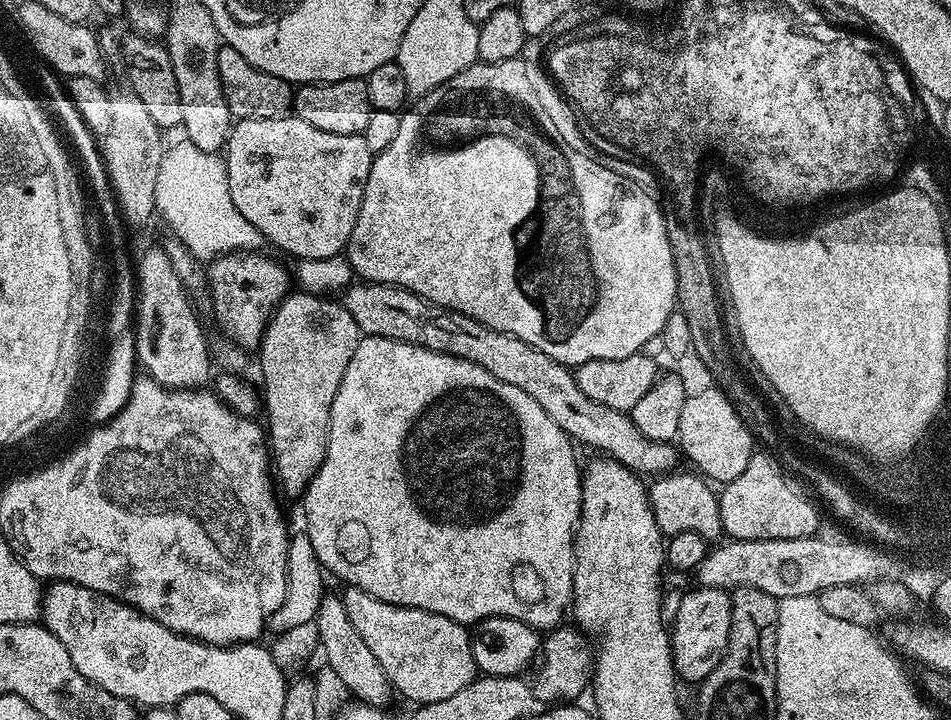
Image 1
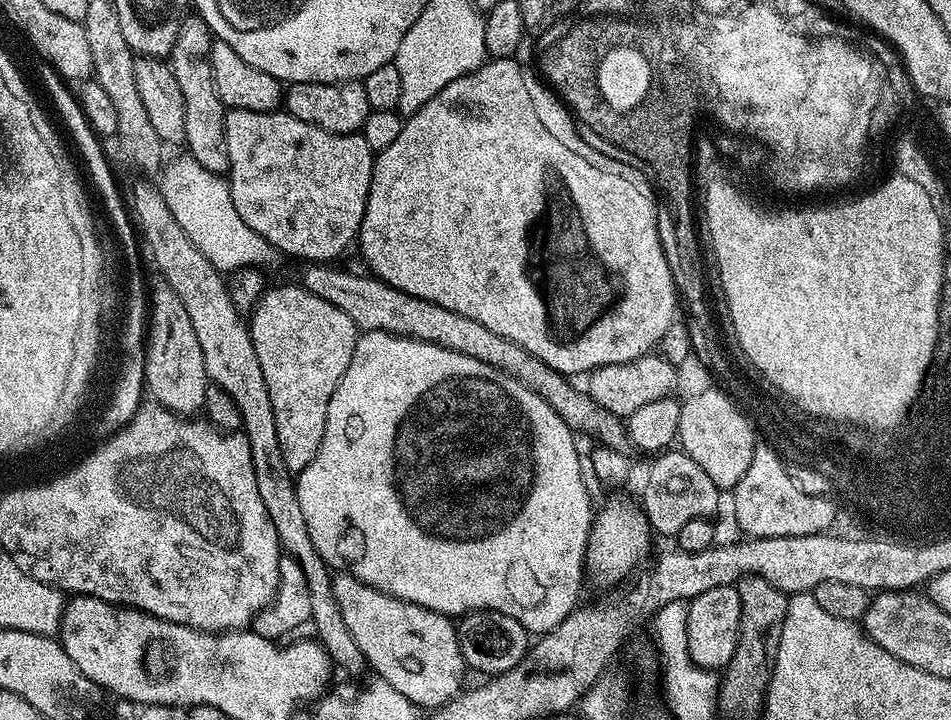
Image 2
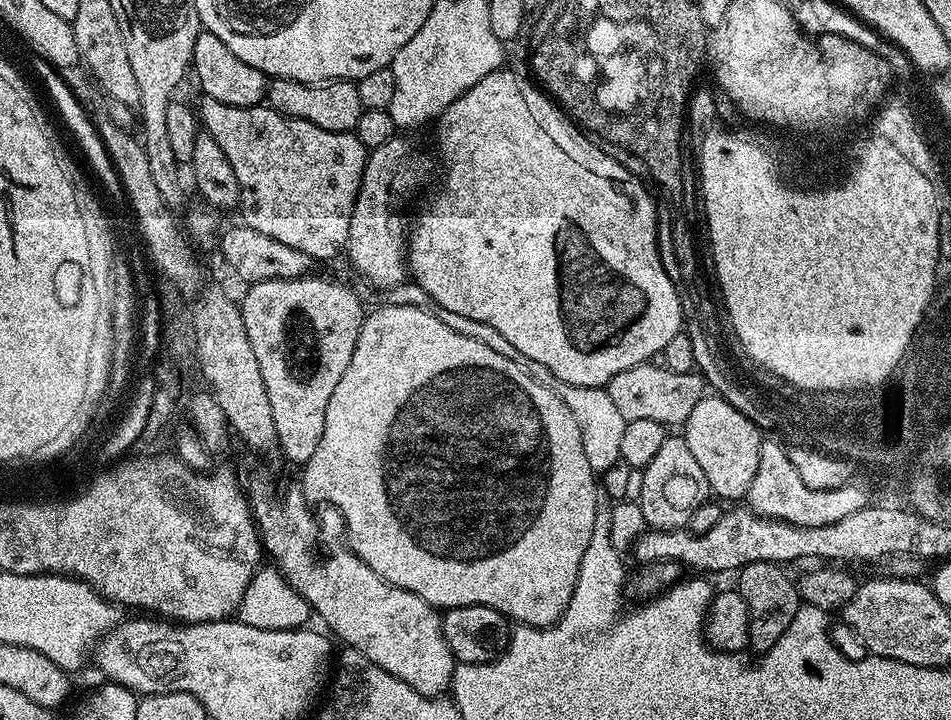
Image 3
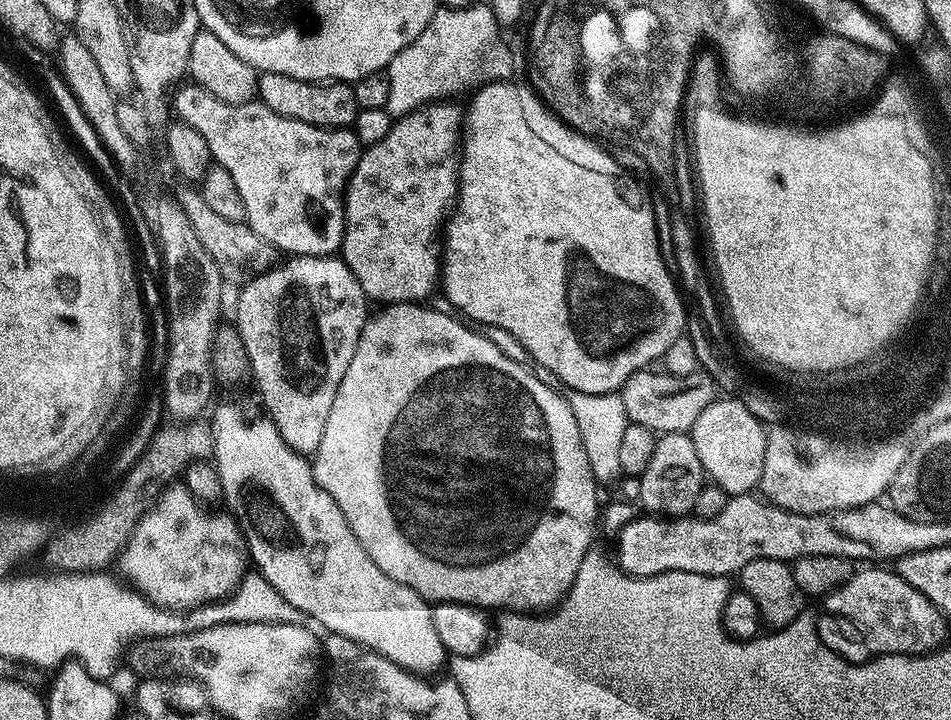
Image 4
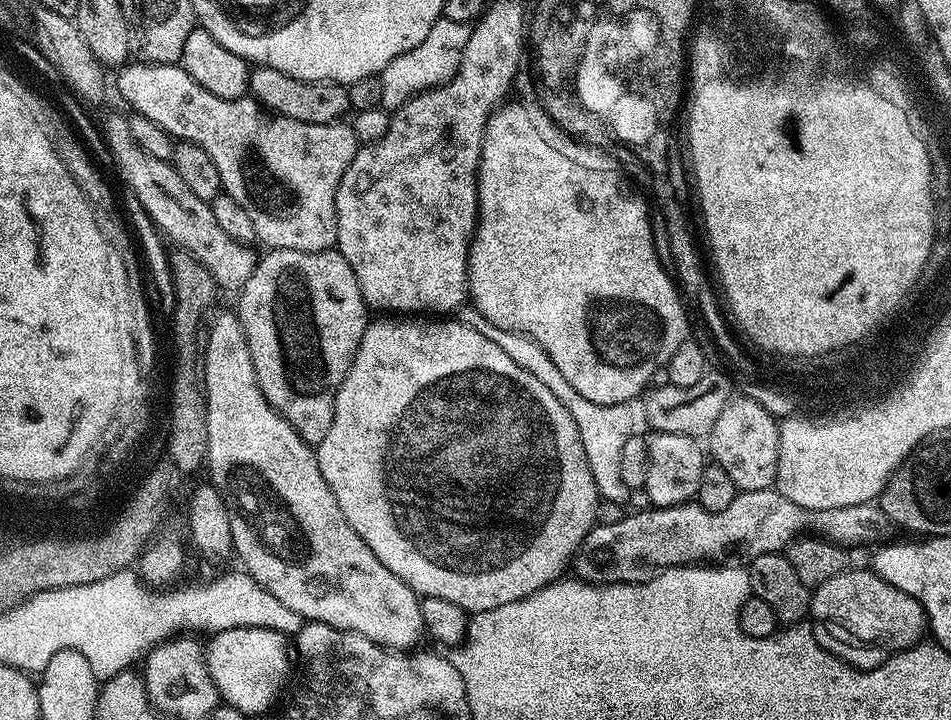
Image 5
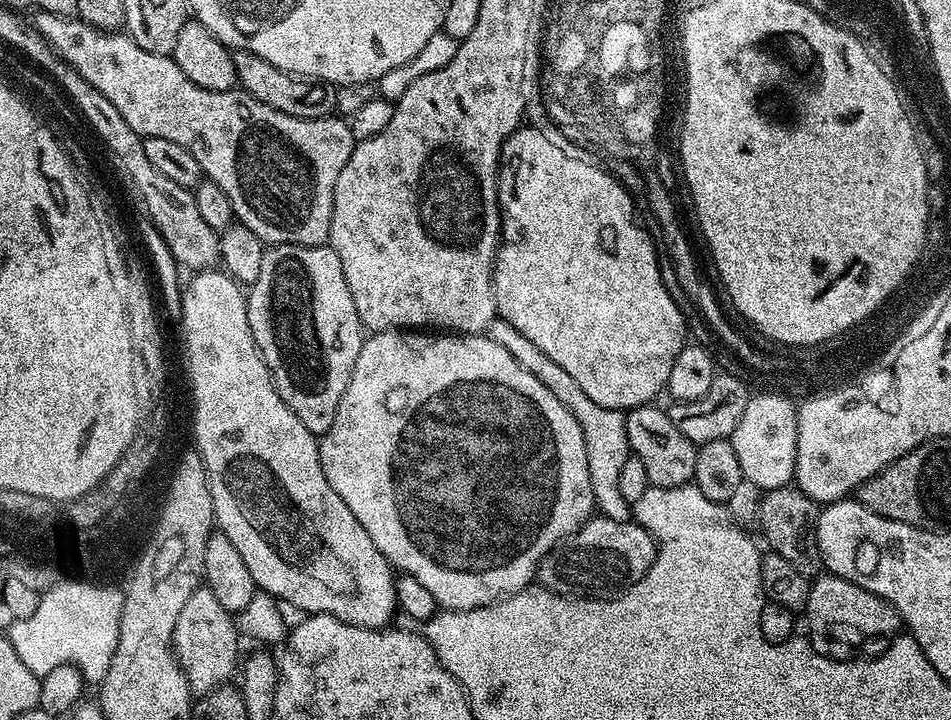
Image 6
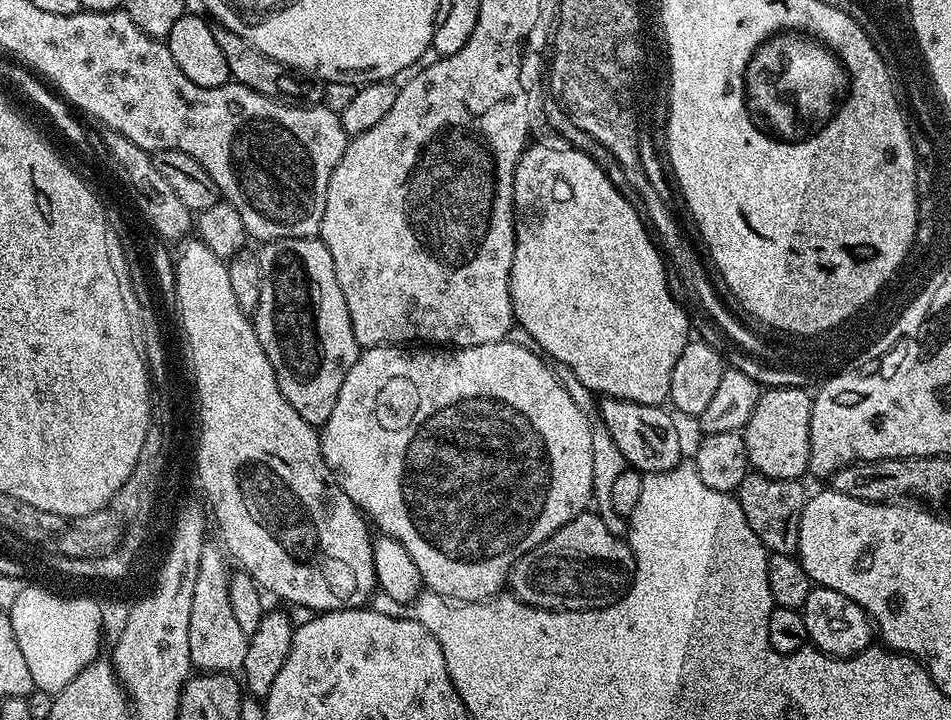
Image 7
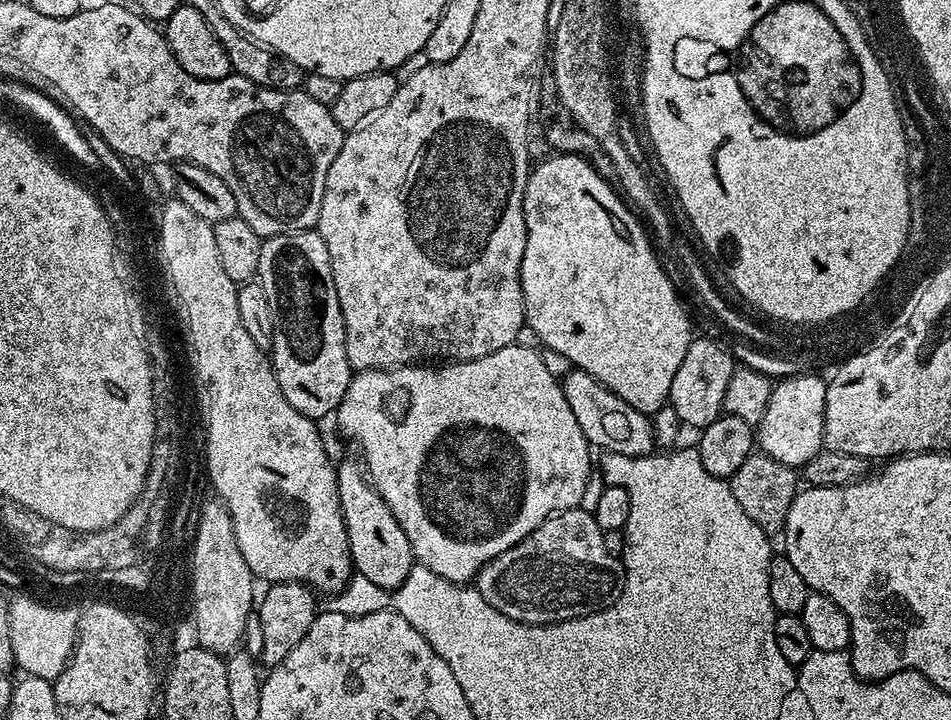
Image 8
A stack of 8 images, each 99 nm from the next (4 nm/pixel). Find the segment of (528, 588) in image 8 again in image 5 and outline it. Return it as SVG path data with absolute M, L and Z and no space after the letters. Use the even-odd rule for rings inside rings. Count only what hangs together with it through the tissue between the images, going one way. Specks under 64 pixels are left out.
M775 487L762 490L740 492L721 512L711 512L700 504L687 502L674 505L670 508L649 507L649 512L636 512L633 516L624 516L621 520L612 520L609 524L603 522L593 526L582 543L576 547L576 554L570 561L570 568L575 579L583 580L586 584L638 584L649 579L648 564L653 564L653 569L663 570L687 565L689 562L700 562L703 556L724 556L727 552L737 552L743 558L751 558L766 552L784 552L789 545L789 540L797 532L807 529L823 539L834 544L849 546L854 540L864 539L872 530L872 524L882 520L882 512L875 503L855 504L842 506L834 510L814 510L808 512L802 506L790 502Z

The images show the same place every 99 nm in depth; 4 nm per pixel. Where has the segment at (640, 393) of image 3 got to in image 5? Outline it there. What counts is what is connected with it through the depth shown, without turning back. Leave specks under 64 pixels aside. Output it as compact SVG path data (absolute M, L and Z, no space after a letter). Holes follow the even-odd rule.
M708 370L701 380L694 382L694 386L674 386L664 382L661 383L661 388L653 387L643 397L645 421L647 426L650 426L648 428L652 432L669 432L695 438L707 437L714 422L718 422L718 414L722 414L734 392L733 381L727 375L726 377L723 375L725 375L723 371Z

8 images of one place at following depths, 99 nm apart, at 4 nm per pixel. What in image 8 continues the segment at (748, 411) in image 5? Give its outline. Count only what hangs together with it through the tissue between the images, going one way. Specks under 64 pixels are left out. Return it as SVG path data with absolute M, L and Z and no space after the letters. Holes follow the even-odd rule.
M820 374L785 376L772 385L770 402L766 402L766 414L755 429L759 451L797 470L803 469L810 458L824 448L824 414L826 412L825 377Z

